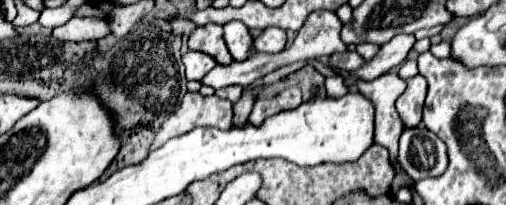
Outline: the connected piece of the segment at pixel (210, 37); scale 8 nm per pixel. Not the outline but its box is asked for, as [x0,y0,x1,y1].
[188,24,232,64]

